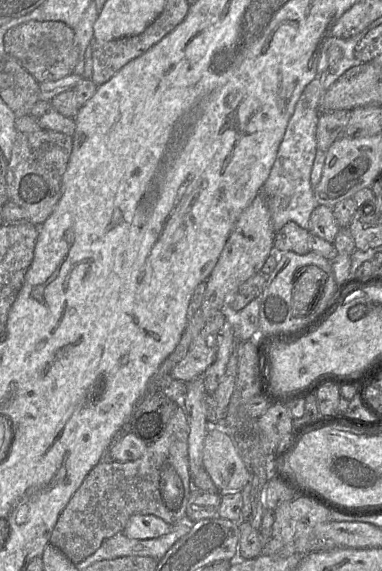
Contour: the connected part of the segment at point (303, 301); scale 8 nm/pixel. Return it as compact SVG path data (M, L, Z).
M317 266L302 267L296 274L292 290L294 315L305 316L320 300L327 274Z

